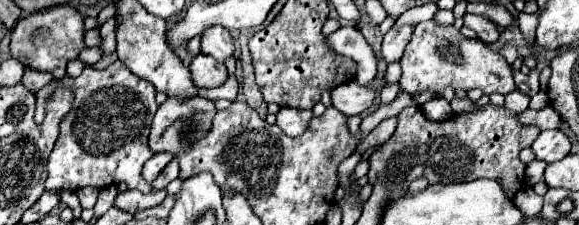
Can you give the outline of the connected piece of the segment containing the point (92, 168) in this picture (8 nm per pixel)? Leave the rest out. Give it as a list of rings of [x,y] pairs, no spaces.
[[[121,60],[111,64],[107,70],[95,70],[87,66],[80,76],[64,76],[59,82],[52,80],[35,93],[34,121],[37,124],[44,119],[48,95],[61,84],[73,86],[75,104],[61,126],[61,134],[53,152],[49,154],[45,190],[79,190],[85,186],[105,188],[123,182],[127,188],[145,194],[151,192],[153,188],[143,180],[141,168],[153,156],[147,146],[147,136],[151,120],[157,112],[155,86],[135,76]]]

